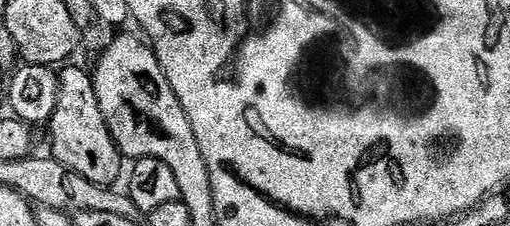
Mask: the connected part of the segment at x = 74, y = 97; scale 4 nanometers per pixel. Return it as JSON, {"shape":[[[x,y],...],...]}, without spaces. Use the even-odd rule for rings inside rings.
{"shape":[[[66,64],[57,73],[57,82],[61,86],[59,103],[55,103],[55,111],[47,123],[48,152],[59,163],[63,163],[63,167],[75,171],[75,175],[83,175],[83,179],[91,179],[91,183],[112,186],[116,182],[113,180],[121,173],[123,158],[111,139],[109,128],[103,119],[103,111],[95,95],[92,72],[88,68],[80,69],[73,64]]]}

